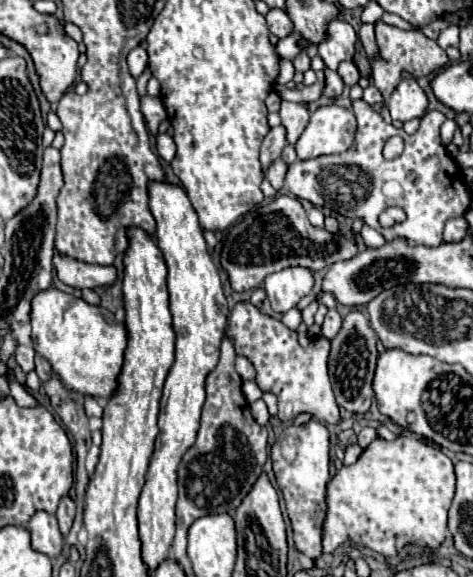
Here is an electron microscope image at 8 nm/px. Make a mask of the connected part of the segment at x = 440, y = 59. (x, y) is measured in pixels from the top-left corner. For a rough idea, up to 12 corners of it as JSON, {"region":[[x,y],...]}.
{"region":[[376,22],[380,60],[372,84],[390,98],[406,70],[414,78],[450,58],[418,30]]}

